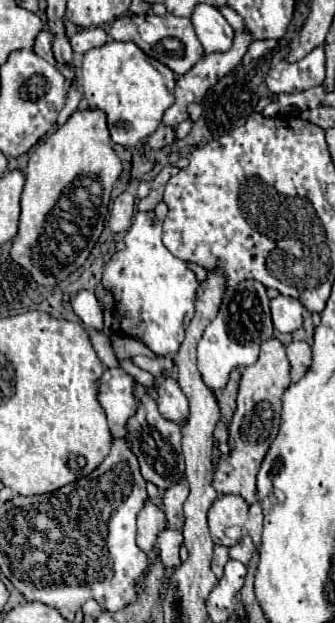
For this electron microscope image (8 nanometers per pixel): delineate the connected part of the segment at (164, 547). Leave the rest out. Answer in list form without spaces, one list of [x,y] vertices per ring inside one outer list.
[[[166,527],[160,535],[158,535],[158,549],[160,549],[160,559],[166,567],[174,569],[180,565],[180,557],[178,557],[178,551],[180,551],[180,545],[182,545],[184,537],[182,537],[182,531],[180,529],[172,529],[172,527]]]

